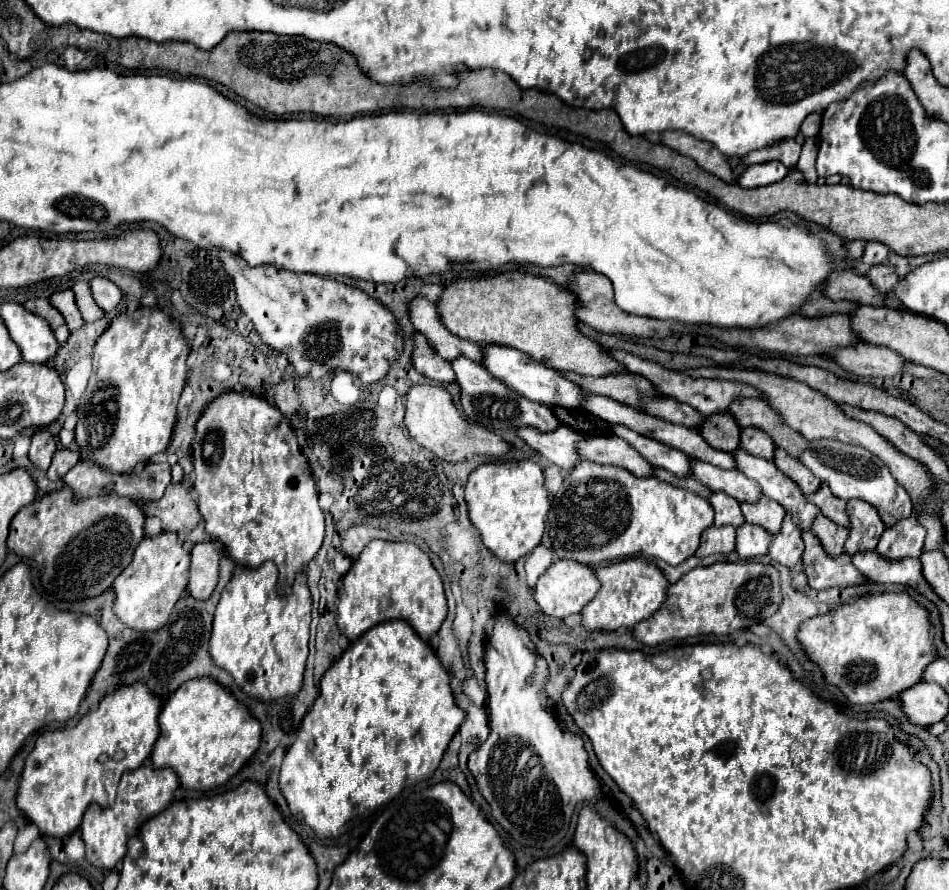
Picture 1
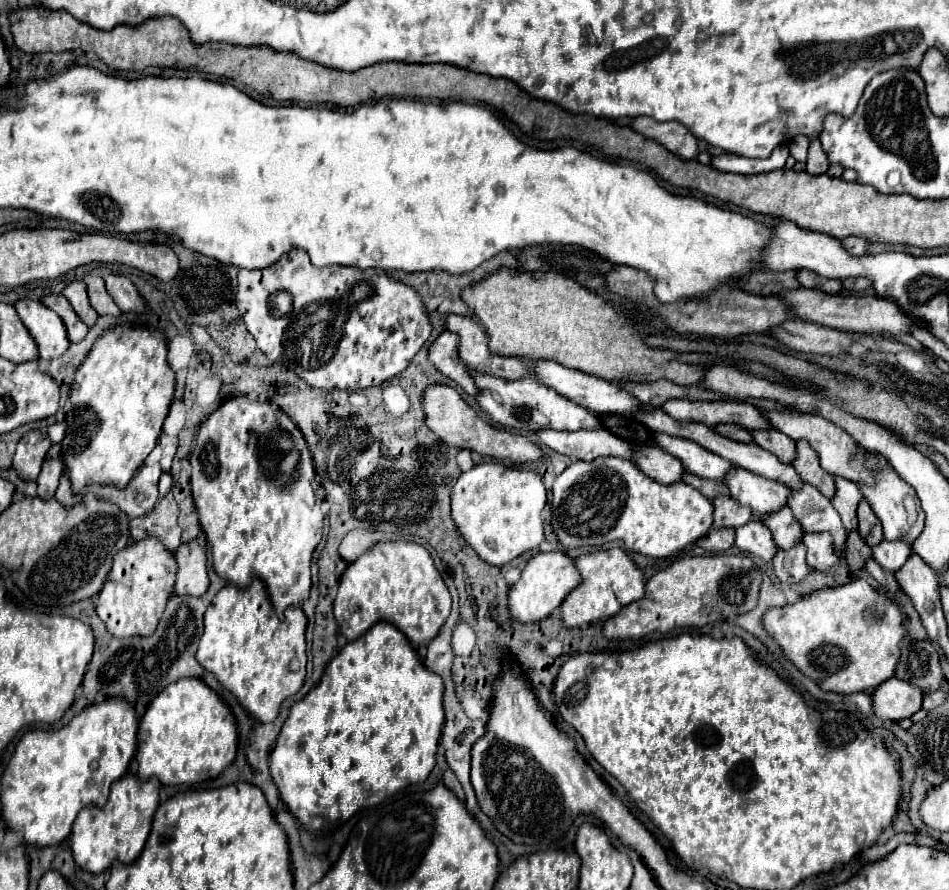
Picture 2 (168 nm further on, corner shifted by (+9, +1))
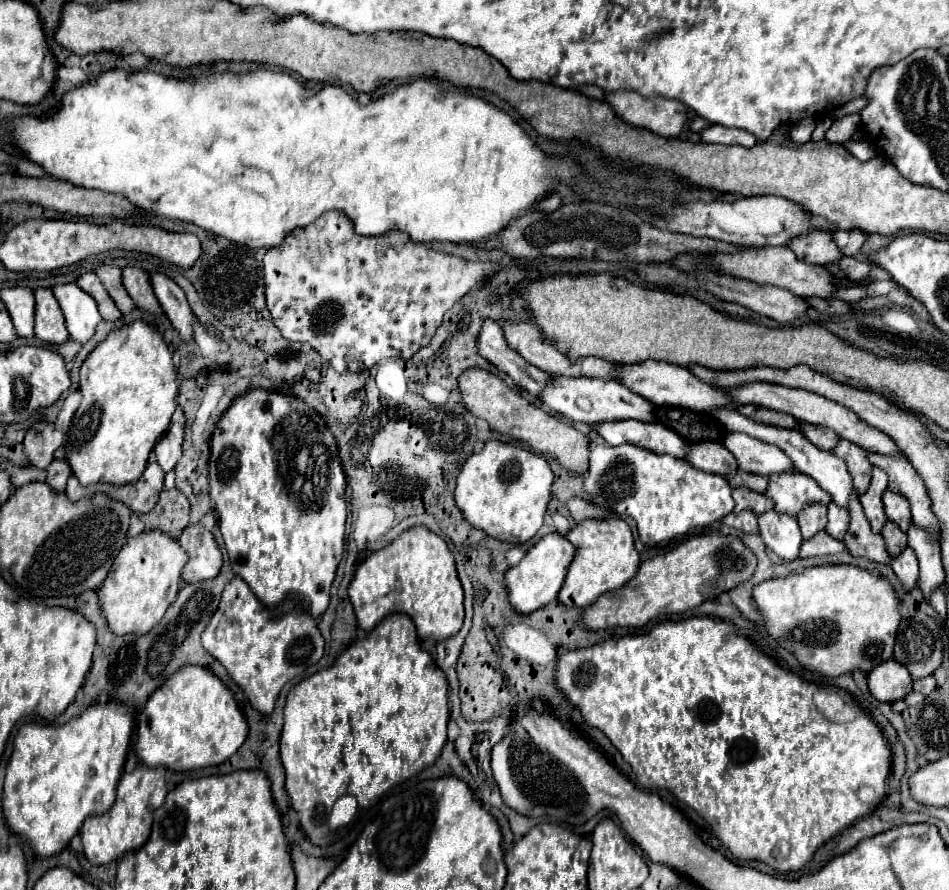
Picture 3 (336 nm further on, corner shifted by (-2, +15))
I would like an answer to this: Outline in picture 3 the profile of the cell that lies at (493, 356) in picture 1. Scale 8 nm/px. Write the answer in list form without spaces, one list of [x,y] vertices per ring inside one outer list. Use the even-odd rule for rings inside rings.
[[[642,361],[642,363],[620,365],[620,373],[616,373],[614,381],[618,381],[620,385],[628,385],[628,389],[632,389],[634,393],[640,393],[640,397],[648,397],[648,401],[656,405],[676,405],[692,411],[710,411],[710,409],[730,405],[722,389],[718,391],[716,387],[696,379],[688,369],[680,365],[670,365],[664,361]]]

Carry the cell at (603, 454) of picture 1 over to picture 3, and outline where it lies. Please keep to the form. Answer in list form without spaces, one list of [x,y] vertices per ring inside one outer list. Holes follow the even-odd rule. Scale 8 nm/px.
[[[710,441],[694,443],[684,455],[684,459],[694,469],[716,473],[716,475],[728,475],[736,471],[736,459],[722,445]]]

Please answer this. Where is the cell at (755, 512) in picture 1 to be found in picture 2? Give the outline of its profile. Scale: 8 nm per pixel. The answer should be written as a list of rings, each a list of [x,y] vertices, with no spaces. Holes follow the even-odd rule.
[[[783,507],[777,511],[777,515],[765,515],[761,519],[773,533],[773,539],[779,549],[791,549],[803,539],[803,527],[797,519],[793,519],[793,513],[789,507]]]

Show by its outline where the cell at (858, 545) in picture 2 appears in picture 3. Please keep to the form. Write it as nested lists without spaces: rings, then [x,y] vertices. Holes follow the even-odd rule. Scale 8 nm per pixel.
[[[892,521],[884,523],[880,535],[882,535],[884,543],[886,543],[886,549],[888,549],[888,555],[890,557],[896,557],[904,549],[904,545],[906,545],[906,533],[902,533],[898,529],[898,525],[892,523]]]

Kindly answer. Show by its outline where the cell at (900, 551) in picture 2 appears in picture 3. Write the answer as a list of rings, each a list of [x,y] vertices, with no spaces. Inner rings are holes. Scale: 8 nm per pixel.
[[[904,547],[902,553],[892,559],[892,569],[896,573],[896,577],[900,579],[900,583],[904,585],[904,589],[912,589],[918,581],[918,561],[916,561],[916,553],[910,547]]]

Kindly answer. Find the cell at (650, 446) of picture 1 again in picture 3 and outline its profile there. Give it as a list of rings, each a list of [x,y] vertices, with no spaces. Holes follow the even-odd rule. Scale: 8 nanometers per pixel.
[[[724,433],[720,441],[732,455],[736,455],[738,469],[758,475],[784,473],[794,469],[792,461],[774,445],[748,437],[744,433]]]

